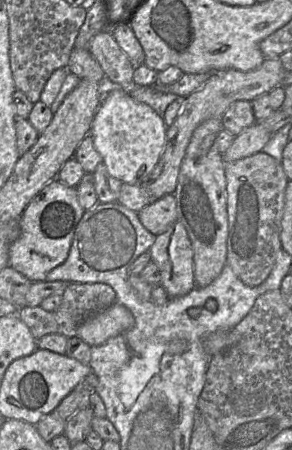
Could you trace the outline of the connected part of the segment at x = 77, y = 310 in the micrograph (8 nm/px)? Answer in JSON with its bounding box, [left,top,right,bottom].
[18,283,116,340]

